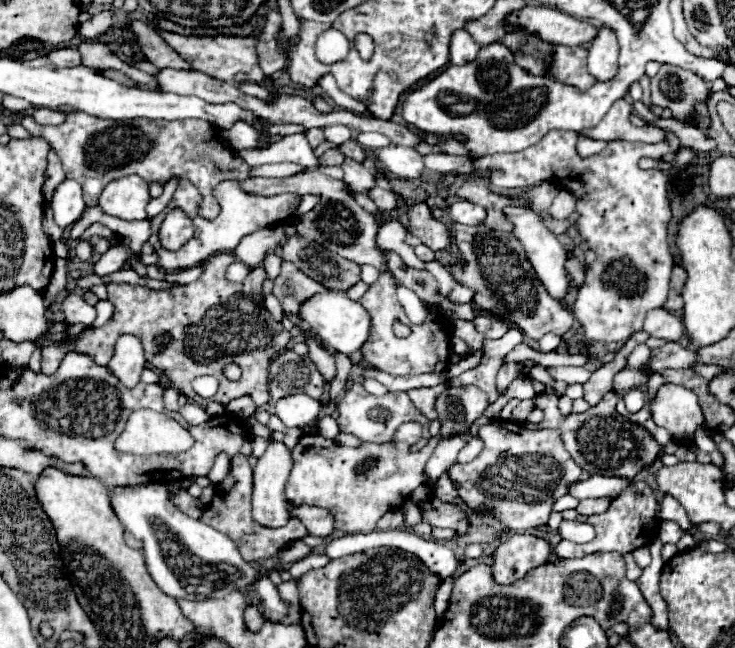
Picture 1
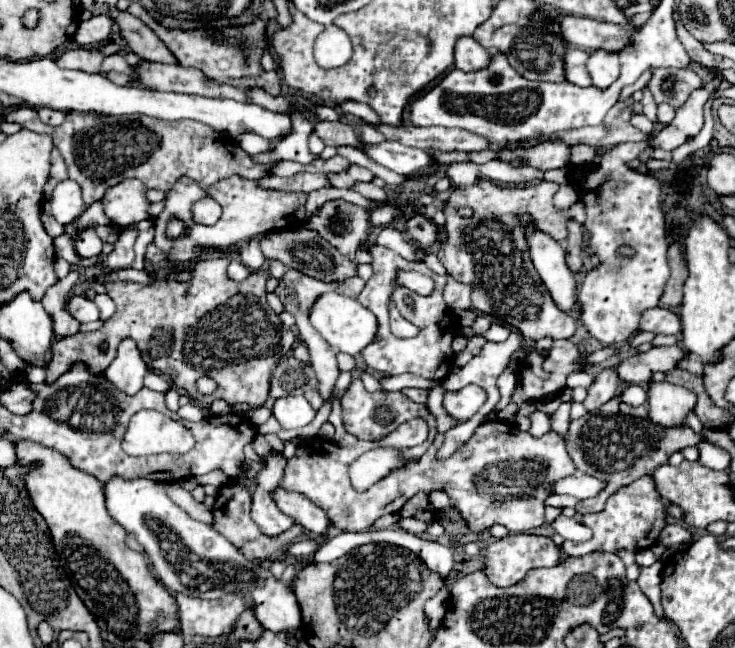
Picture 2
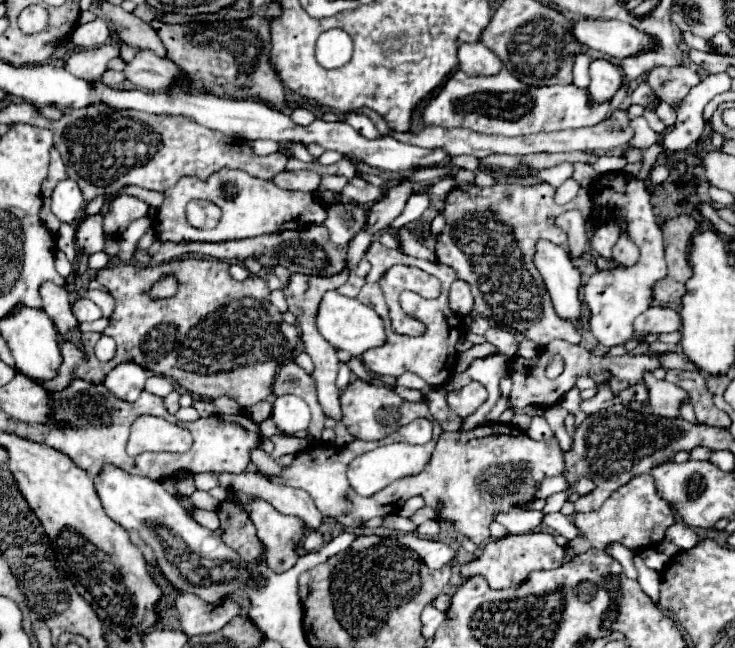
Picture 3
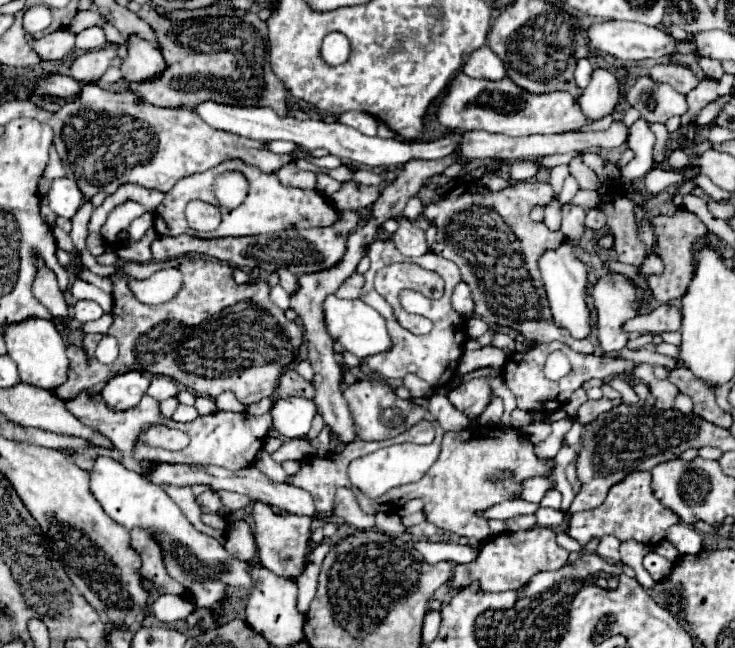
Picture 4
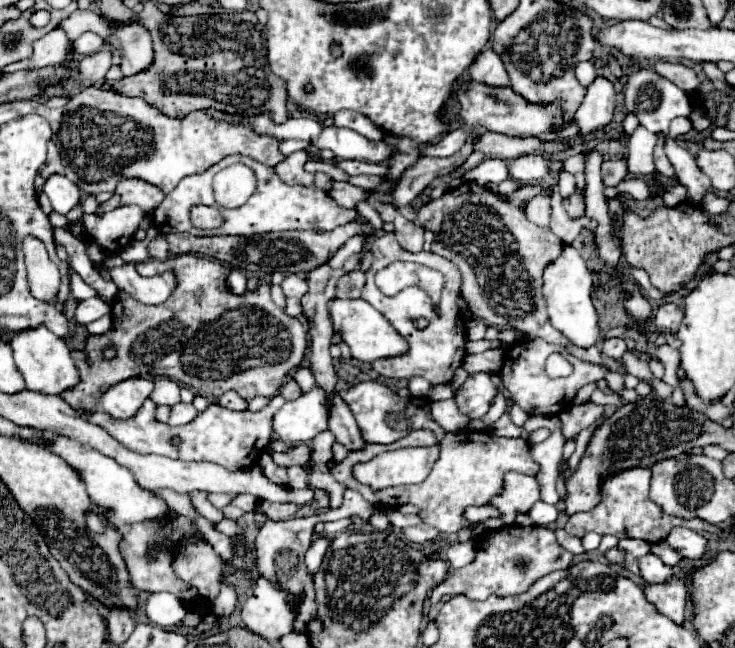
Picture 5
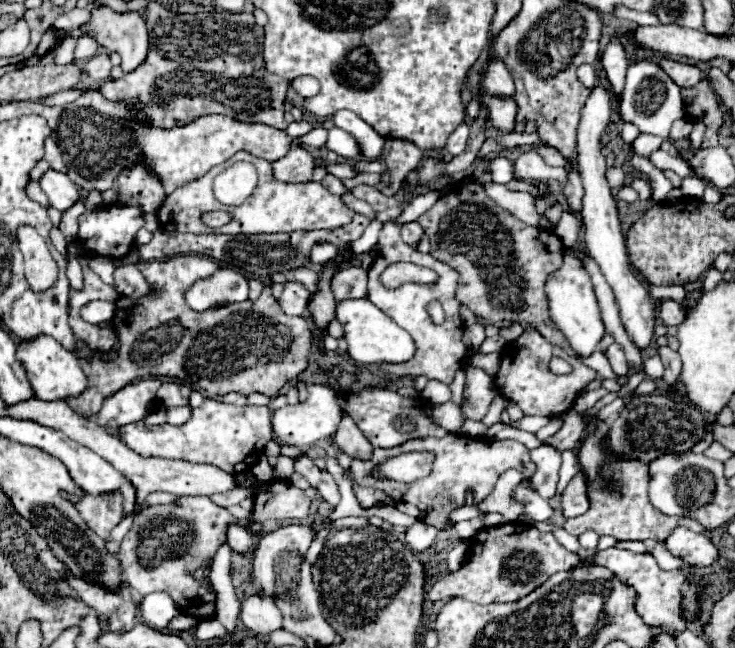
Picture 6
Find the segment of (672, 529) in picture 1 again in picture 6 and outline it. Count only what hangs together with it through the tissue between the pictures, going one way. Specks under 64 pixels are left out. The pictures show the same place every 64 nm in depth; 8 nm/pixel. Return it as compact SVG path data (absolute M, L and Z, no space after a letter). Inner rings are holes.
M682 526L666 538L666 548L692 566L710 566L718 560L718 550L710 538Z

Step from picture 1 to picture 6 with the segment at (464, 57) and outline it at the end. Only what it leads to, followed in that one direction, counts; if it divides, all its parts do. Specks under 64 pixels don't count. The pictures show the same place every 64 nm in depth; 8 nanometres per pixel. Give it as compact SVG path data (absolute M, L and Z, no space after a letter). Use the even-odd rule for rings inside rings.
M498 58L488 62L480 70L480 84L490 94L498 94L498 96L512 96L514 94L514 80L512 80L508 68L504 66L504 62Z

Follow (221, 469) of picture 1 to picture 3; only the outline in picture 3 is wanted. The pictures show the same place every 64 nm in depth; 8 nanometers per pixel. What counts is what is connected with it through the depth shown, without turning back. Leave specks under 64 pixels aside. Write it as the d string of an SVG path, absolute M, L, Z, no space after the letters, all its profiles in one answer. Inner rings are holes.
M210 472L210 474L196 474L194 476L194 484L198 490L210 490L214 486L218 486L218 474Z

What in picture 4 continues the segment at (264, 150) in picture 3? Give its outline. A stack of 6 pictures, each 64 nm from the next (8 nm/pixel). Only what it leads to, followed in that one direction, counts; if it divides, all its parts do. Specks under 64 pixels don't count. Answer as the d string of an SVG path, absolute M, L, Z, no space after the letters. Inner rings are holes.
M268 142L266 148L274 154L292 154L292 152L298 150L292 142Z

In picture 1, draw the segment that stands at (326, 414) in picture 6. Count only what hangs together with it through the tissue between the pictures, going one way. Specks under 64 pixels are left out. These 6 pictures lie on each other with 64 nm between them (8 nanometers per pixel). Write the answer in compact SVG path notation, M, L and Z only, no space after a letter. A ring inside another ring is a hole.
M292 394L274 402L274 414L290 428L310 422L320 412L320 402L306 394Z

